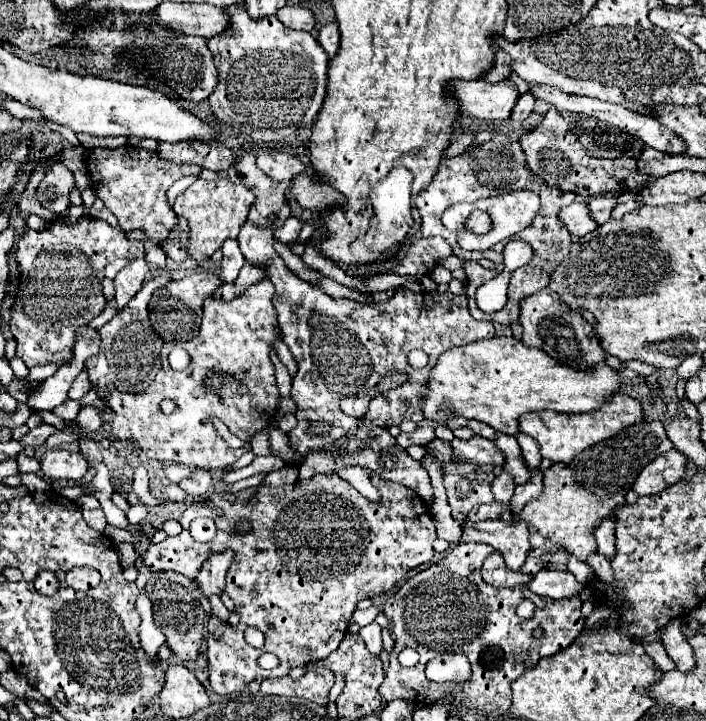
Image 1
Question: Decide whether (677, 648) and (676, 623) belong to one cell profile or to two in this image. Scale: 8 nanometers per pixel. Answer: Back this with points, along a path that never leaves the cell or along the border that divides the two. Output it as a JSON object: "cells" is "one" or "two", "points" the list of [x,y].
{"cells":"one","points":[[670,636]]}

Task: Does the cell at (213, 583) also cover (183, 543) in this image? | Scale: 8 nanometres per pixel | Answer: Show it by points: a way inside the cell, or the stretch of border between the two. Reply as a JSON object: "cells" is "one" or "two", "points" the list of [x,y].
{"cells":"two","points":[[197,579],[204,560],[212,552],[232,549],[234,551],[234,559],[225,577],[225,590]]}

